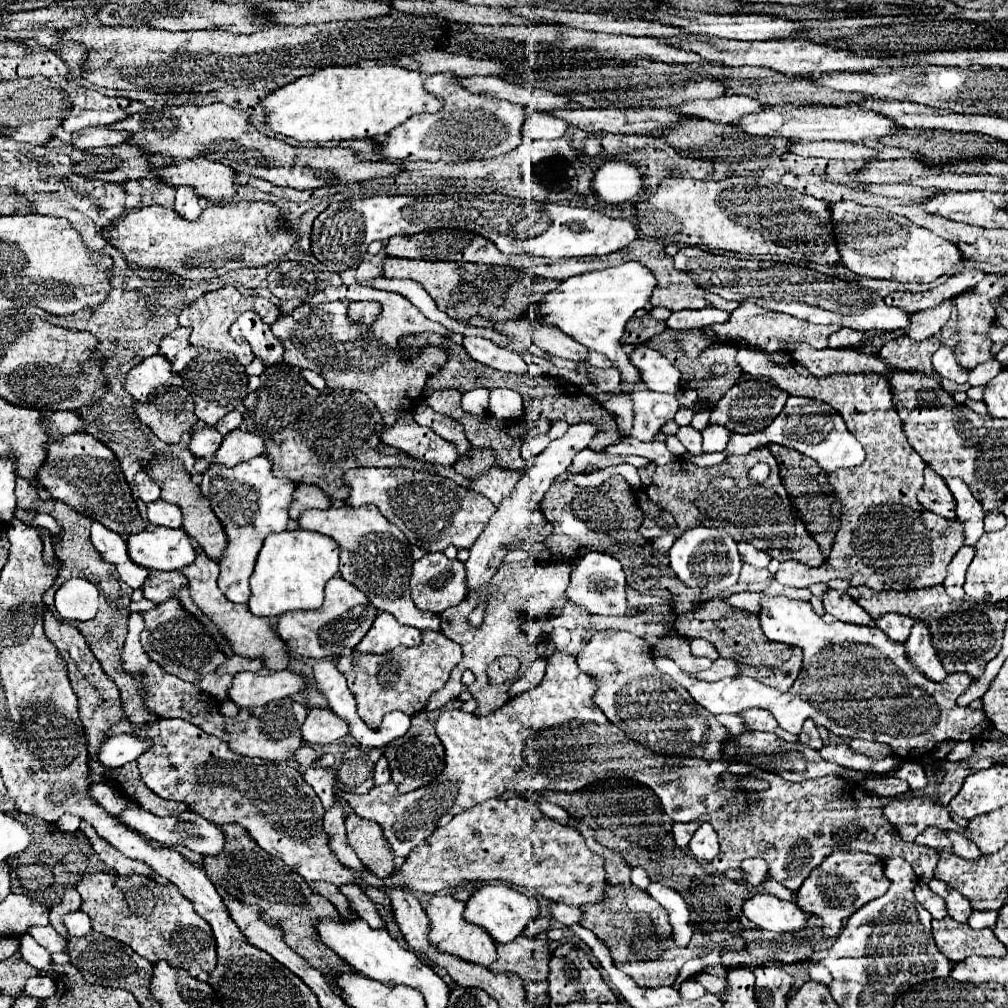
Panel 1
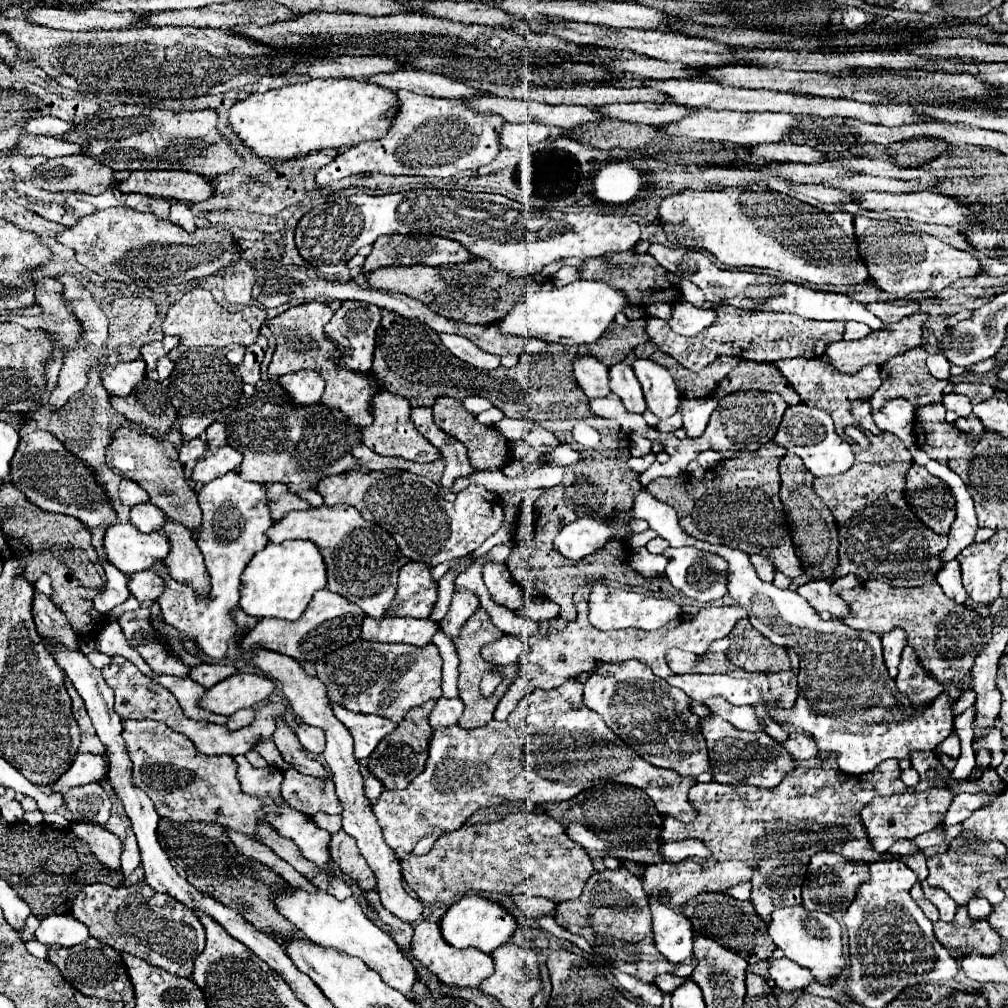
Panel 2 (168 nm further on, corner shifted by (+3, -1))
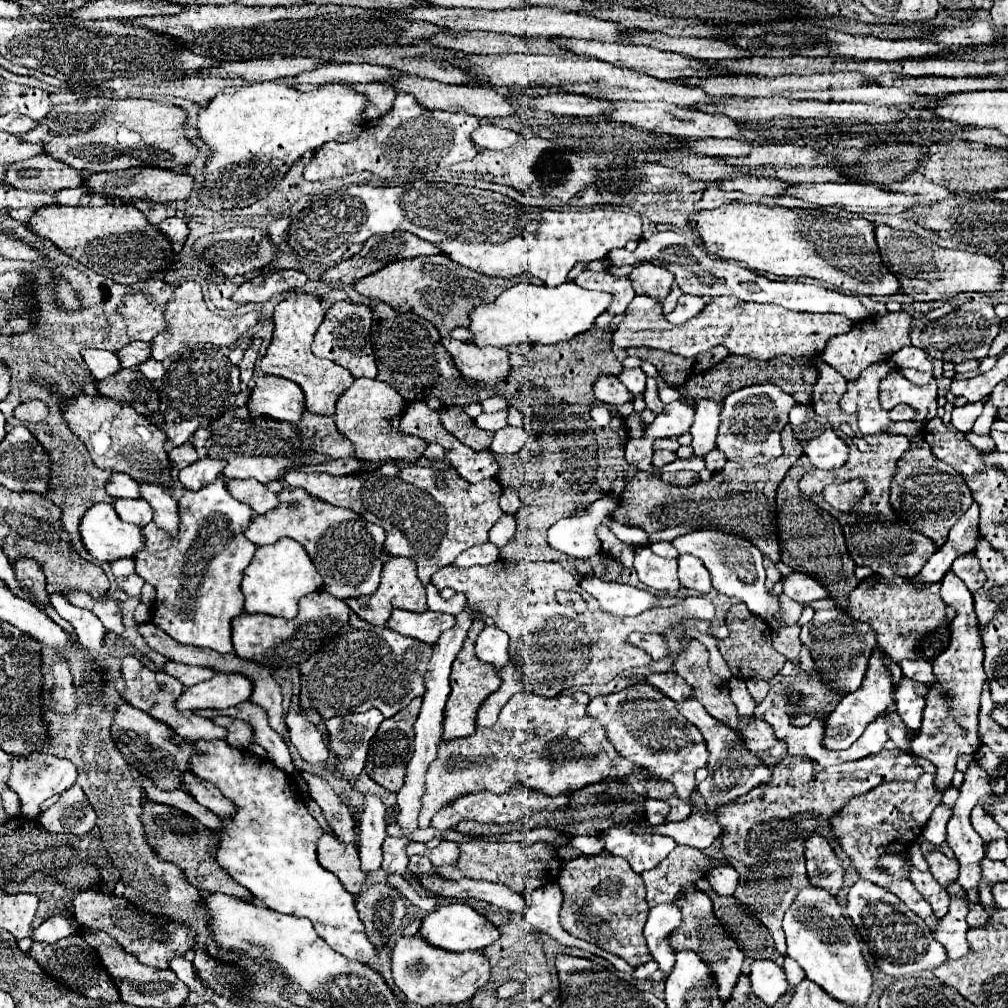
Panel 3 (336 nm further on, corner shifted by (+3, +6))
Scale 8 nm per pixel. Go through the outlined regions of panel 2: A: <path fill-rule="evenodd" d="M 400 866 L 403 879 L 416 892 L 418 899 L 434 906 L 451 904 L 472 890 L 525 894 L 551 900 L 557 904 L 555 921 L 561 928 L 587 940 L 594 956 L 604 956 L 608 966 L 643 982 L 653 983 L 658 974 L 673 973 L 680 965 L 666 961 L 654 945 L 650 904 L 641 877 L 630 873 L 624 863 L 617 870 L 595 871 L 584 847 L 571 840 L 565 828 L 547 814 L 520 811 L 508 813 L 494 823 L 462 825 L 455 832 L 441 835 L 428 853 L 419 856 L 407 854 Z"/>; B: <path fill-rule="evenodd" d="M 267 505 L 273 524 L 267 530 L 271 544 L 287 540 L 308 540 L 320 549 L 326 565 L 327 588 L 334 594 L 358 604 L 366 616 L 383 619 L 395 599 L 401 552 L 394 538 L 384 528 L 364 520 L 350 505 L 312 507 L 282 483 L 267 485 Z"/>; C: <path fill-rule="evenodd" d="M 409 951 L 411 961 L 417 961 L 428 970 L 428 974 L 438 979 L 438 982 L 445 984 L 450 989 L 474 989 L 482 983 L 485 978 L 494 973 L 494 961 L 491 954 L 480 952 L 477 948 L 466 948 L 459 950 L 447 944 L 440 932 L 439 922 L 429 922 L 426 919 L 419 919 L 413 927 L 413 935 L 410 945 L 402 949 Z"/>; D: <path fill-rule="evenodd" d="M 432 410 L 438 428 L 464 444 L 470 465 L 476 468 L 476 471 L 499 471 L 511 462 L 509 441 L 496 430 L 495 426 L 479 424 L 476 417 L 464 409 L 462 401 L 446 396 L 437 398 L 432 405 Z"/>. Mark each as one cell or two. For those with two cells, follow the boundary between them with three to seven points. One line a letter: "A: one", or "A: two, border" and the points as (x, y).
A: two, border (594, 870), (587, 878), (582, 891), (577, 897), (567, 899), (557, 905)
B: two, border (310, 507), (288, 511), (273, 521)
C: one
D: one

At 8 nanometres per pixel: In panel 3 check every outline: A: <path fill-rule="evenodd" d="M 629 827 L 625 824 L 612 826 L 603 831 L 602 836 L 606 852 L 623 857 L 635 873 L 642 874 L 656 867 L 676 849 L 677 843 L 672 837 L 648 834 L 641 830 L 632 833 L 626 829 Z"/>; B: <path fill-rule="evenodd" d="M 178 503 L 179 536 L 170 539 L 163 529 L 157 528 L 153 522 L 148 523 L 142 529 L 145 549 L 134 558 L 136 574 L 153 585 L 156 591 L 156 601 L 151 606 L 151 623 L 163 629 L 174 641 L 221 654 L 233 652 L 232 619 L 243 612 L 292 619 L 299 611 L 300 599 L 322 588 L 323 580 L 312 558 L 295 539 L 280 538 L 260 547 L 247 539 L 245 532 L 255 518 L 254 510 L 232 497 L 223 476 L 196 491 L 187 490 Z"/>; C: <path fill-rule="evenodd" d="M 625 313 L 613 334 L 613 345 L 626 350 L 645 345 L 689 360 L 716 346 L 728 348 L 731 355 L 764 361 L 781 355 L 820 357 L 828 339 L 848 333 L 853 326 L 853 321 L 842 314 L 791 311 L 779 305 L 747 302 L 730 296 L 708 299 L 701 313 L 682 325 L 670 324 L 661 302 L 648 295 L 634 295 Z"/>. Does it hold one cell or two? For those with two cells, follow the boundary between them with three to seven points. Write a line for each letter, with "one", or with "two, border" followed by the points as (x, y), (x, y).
A: one
B: two, border (257, 547), (243, 569), (239, 585), (245, 611)
C: one

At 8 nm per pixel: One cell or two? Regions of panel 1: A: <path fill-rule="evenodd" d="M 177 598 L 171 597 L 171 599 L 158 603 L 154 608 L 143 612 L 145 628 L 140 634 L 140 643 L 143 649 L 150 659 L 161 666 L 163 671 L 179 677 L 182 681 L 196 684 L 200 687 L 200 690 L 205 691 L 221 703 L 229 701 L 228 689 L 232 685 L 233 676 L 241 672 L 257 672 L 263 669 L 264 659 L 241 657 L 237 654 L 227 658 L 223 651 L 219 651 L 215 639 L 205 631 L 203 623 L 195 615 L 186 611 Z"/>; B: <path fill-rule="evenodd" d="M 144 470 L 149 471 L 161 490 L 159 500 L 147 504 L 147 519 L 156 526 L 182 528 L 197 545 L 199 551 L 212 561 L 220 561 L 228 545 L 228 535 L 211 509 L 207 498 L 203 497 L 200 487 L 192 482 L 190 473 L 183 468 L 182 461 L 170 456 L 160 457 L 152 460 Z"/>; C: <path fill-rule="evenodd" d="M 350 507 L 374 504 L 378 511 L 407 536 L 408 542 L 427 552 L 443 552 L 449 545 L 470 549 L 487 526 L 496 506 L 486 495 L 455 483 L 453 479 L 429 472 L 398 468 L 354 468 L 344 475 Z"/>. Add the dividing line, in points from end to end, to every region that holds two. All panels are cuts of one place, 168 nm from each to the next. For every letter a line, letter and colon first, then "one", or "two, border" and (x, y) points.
A: two, border (227, 658), (216, 671), (233, 675)
B: two, border (159, 498), (173, 502), (180, 509), (182, 527)
C: one

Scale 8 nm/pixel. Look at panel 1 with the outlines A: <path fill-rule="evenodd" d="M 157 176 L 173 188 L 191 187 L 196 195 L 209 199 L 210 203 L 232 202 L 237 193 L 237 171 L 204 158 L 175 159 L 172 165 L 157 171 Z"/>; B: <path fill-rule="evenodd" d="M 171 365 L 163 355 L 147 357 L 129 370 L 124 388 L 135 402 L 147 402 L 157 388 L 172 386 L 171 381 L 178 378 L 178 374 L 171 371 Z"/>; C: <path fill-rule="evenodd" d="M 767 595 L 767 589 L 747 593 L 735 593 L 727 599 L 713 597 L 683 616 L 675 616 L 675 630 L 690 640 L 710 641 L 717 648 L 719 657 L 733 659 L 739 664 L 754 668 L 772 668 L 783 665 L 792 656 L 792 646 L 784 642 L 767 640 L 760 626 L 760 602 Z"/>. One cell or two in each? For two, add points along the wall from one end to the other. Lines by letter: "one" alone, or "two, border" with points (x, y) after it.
A: one
B: one
C: two, border (726, 599), (736, 609), (757, 612)

